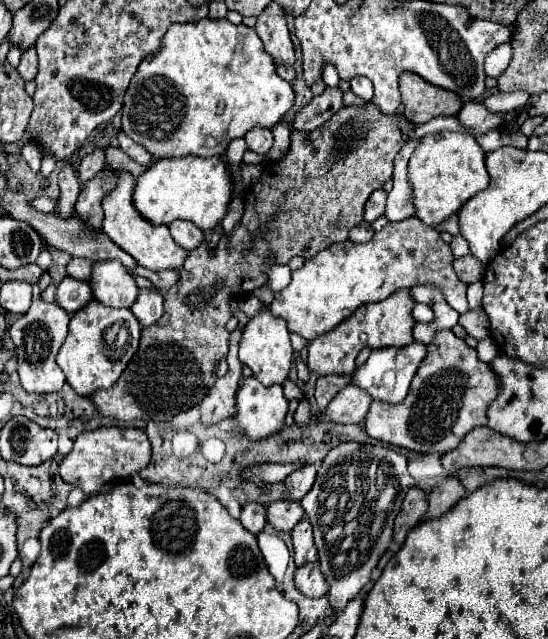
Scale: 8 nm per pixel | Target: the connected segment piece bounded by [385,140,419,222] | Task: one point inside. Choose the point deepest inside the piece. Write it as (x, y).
(399, 207)

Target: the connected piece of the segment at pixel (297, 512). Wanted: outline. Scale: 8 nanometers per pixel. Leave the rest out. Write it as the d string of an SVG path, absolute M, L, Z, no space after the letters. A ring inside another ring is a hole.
M277 500L267 506L267 520L275 530L291 532L303 518L303 508L297 500Z

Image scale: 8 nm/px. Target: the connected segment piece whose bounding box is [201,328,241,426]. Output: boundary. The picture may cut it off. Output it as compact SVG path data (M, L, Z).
M237 328L229 336L229 352L227 352L229 372L223 378L217 378L217 382L211 386L209 394L201 402L201 422L207 426L227 418L233 410L233 394L241 380L241 362L237 358L239 340L241 340L241 330Z

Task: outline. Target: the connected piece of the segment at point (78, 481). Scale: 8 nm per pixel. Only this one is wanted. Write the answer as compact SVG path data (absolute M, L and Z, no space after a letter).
M97 428L77 436L73 450L63 458L59 474L65 482L79 486L85 494L97 494L107 482L127 478L143 470L151 460L151 442L139 428Z

